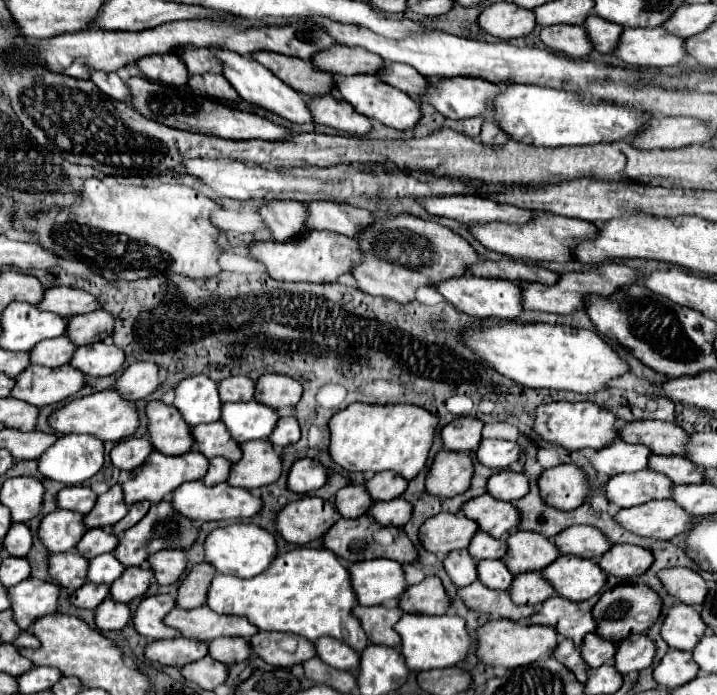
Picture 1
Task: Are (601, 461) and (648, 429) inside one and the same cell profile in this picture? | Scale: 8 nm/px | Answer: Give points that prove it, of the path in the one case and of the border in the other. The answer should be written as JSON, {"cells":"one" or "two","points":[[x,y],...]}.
{"cells":"two","points":[[620,438],[623,439],[625,442],[628,442],[629,444],[642,444],[643,446],[648,446],[654,453]]}

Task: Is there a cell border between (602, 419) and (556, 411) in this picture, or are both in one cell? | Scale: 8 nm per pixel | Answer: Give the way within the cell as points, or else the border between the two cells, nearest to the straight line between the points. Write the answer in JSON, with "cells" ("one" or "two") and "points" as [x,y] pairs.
{"cells":"one","points":[[598,431]]}

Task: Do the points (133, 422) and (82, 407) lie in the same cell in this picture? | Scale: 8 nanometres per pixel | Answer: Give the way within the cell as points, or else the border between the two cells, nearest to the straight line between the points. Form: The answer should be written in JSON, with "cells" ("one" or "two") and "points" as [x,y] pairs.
{"cells":"one","points":[[118,411],[105,411],[83,403]]}

